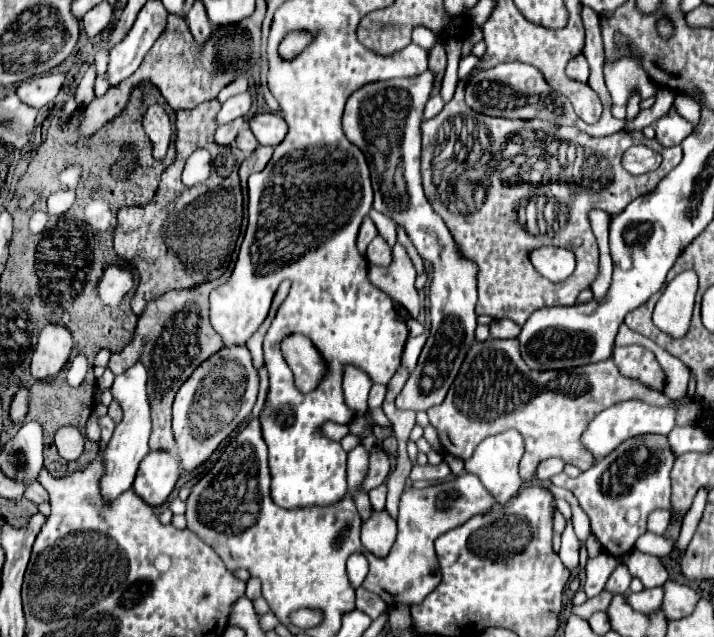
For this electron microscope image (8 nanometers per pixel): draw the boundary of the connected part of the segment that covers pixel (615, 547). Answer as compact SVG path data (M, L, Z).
M638 436L620 444L616 452L608 454L578 478L556 474L552 484L574 492L590 518L592 532L602 542L604 550L618 558L626 556L634 548L636 538L646 532L646 518L652 510L670 508L670 470L674 458L666 436Z

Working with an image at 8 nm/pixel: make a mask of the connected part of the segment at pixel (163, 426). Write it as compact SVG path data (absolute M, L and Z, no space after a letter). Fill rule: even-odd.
M206 282L188 290L168 290L158 300L150 300L138 318L138 326L132 342L118 354L112 352L108 368L114 376L126 372L140 360L148 370L148 398L152 414L152 436L150 450L174 452L172 438L172 400L178 388L190 378L190 374L208 356L216 354L224 344L216 330L210 326L208 318L208 296L216 288L216 282Z

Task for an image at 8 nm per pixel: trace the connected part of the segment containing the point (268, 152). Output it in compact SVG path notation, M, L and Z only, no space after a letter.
M258 146L258 150L252 152L252 154L242 162L242 166L240 166L240 170L238 170L242 190L246 188L248 176L250 176L252 172L260 172L260 170L268 164L270 158L272 158L272 148L270 148L270 146Z

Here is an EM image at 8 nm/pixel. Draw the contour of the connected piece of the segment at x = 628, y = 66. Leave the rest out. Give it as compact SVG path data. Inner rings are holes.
M628 54L618 60L604 62L604 80L612 94L612 116L624 120L626 118L626 102L630 98L632 88L638 88L642 98L650 98L656 94L656 84L648 78L648 74L638 64L636 56Z

